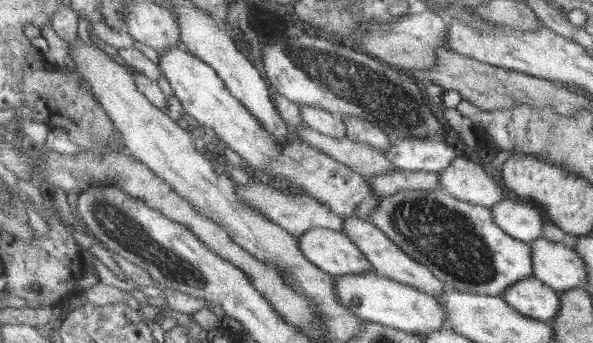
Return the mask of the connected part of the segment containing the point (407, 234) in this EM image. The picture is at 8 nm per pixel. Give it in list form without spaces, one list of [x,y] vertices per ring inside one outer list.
[[[404,190],[383,197],[370,220],[452,290],[499,296],[515,282],[531,277],[533,272],[529,243],[511,238],[495,222],[491,207],[465,202],[447,190]]]

